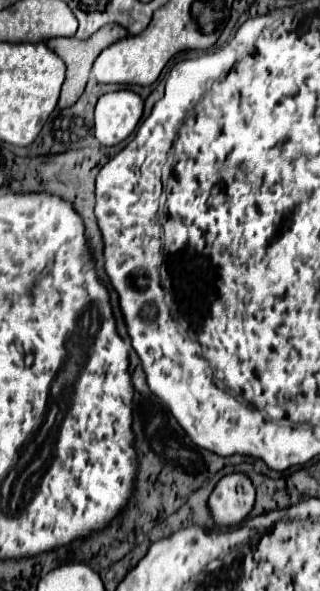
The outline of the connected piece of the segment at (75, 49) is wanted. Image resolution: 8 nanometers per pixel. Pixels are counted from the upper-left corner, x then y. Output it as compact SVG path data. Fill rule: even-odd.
M105 25L101 27L97 33L93 33L89 39L81 41L77 37L69 37L69 39L49 39L47 47L57 53L65 65L67 65L67 77L61 89L61 97L59 97L59 109L71 107L75 105L75 101L81 97L87 79L89 79L89 71L93 67L95 57L109 47L111 43L119 41L127 37L127 29L123 29L121 25Z

